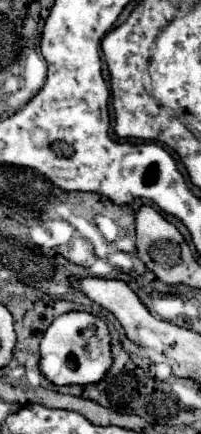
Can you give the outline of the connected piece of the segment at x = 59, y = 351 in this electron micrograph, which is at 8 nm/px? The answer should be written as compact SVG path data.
M71 311L57 317L41 341L41 373L55 385L91 385L99 383L113 365L111 335L101 317L83 311Z

